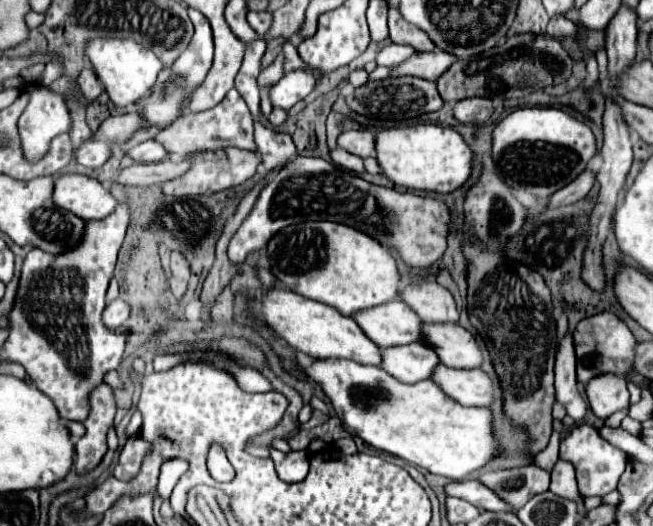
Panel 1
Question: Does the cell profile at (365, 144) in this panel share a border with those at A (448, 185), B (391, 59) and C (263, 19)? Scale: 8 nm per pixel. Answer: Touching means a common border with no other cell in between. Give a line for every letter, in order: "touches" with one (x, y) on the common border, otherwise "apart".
A: touches (374, 145)
B: apart
C: apart

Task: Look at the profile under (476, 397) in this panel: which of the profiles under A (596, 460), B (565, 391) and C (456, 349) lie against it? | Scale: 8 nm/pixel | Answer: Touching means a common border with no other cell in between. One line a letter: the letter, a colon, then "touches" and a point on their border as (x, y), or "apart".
A: apart
B: apart
C: touches (457, 368)

